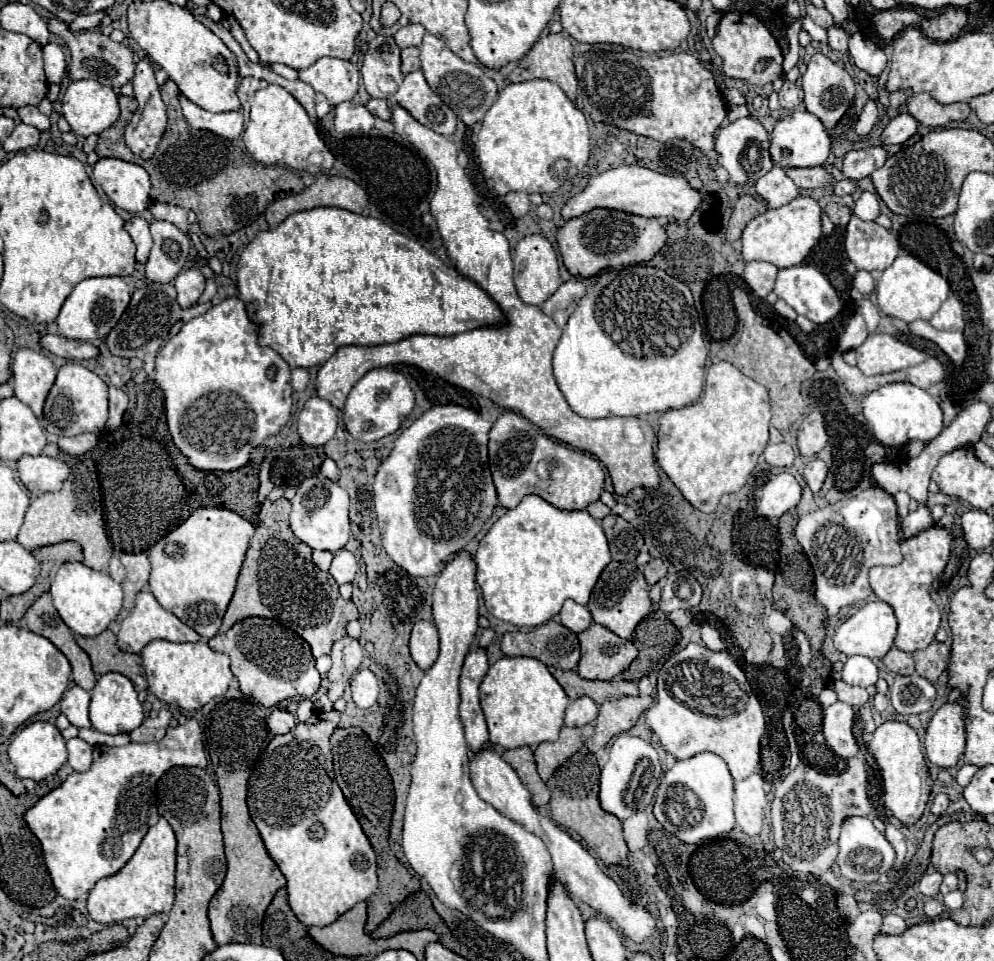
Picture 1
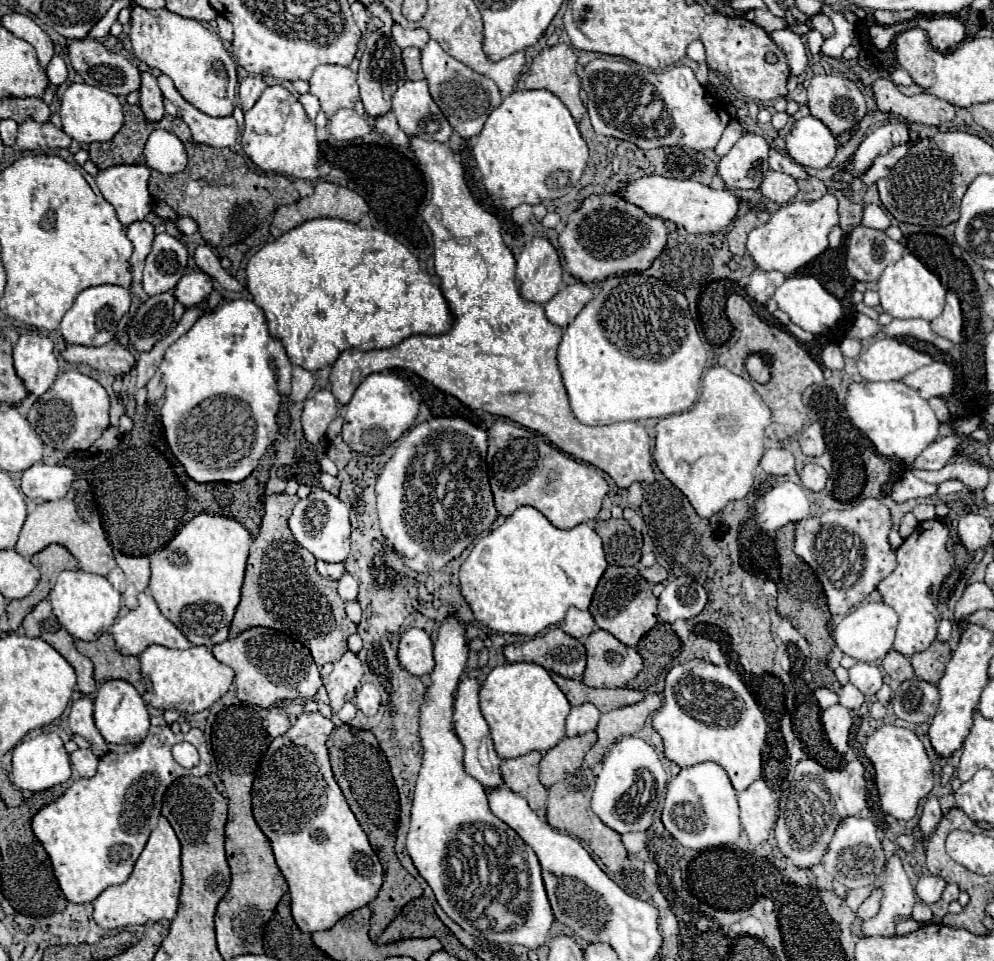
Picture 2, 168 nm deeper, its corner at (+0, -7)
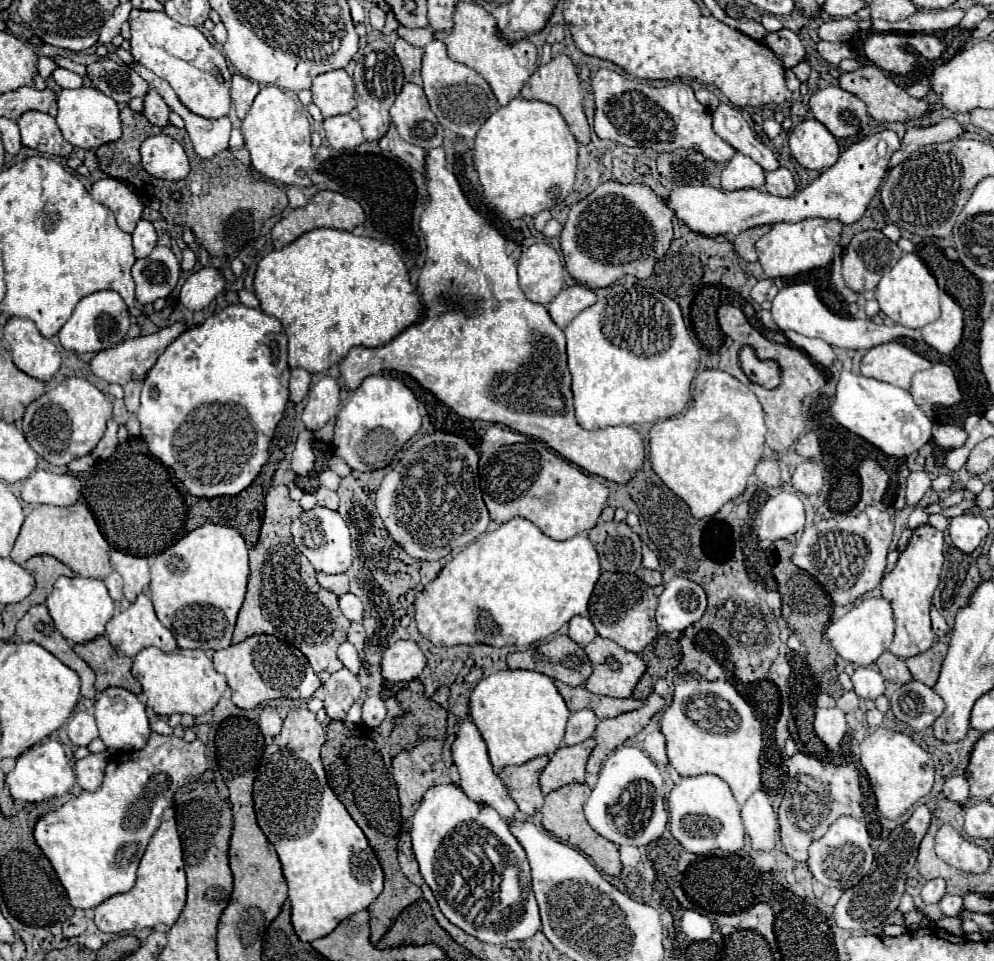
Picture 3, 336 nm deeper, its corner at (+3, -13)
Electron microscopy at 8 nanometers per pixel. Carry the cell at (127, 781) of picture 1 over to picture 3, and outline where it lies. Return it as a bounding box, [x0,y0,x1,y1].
[35,732,207,908]

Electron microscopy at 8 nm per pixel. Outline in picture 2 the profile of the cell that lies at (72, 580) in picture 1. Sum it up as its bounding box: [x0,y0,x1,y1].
[48,570,122,642]

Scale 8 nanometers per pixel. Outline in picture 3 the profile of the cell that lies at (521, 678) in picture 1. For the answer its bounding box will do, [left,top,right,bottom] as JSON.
[469,670,569,772]

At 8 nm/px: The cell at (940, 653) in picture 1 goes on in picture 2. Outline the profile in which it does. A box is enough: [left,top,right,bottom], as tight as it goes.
[910,640,950,686]

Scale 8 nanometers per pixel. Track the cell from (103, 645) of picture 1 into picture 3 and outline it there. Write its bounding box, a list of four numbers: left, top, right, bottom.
[73,636,141,694]

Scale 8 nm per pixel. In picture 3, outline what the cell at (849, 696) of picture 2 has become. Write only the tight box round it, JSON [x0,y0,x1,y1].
[837,692,859,712]

